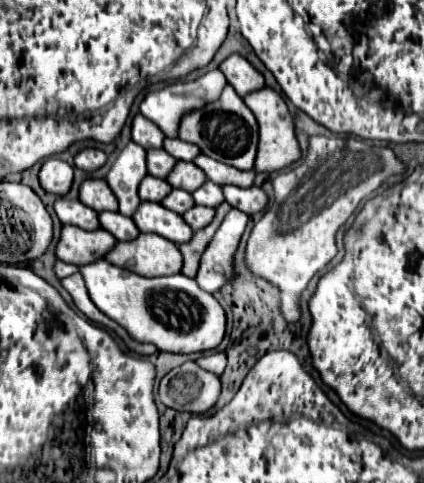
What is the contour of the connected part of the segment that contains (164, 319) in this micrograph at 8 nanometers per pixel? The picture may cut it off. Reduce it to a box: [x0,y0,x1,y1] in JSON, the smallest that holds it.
[80,260,226,354]

